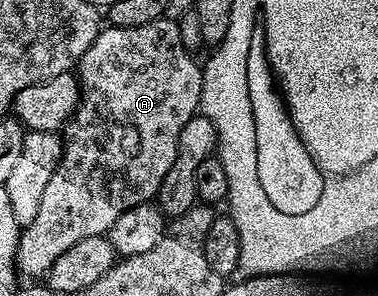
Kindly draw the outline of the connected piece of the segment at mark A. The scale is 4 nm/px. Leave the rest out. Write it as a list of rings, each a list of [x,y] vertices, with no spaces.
[[[166,16],[155,19],[151,23],[143,23],[143,27],[123,27],[122,29],[105,27],[97,34],[95,43],[87,47],[87,51],[75,66],[75,76],[81,82],[81,102],[63,130],[61,162],[55,167],[51,179],[47,179],[47,187],[43,187],[43,195],[39,199],[39,211],[35,211],[35,219],[21,230],[17,248],[17,272],[22,278],[44,278],[51,271],[51,265],[55,263],[55,259],[59,259],[59,255],[63,255],[63,251],[68,251],[74,243],[79,243],[79,239],[91,239],[108,234],[109,228],[115,223],[115,219],[119,219],[119,215],[123,215],[123,211],[152,202],[156,198],[167,171],[171,171],[171,163],[175,163],[179,135],[183,132],[187,119],[198,116],[201,108],[202,66],[193,57],[195,57],[194,54],[183,43],[178,22],[170,21]]]

